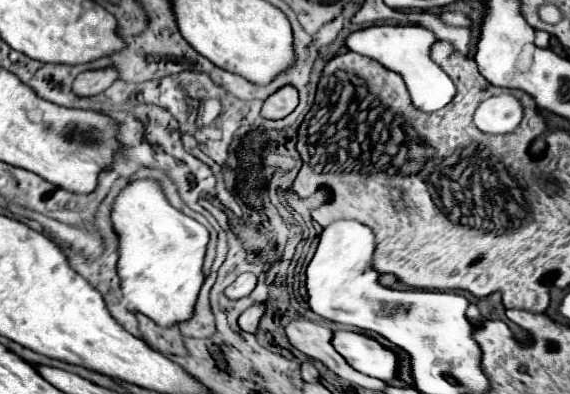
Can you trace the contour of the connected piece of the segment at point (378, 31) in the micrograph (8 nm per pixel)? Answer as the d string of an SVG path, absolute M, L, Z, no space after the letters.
M372 26L366 30L352 32L346 40L346 46L352 52L384 62L386 68L400 72L404 76L404 82L412 96L414 106L422 112L434 112L444 108L454 94L454 86L446 78L446 74L440 72L440 68L432 60L426 60L428 50L434 42L436 42L434 34L430 34L426 28L420 28L420 26Z

